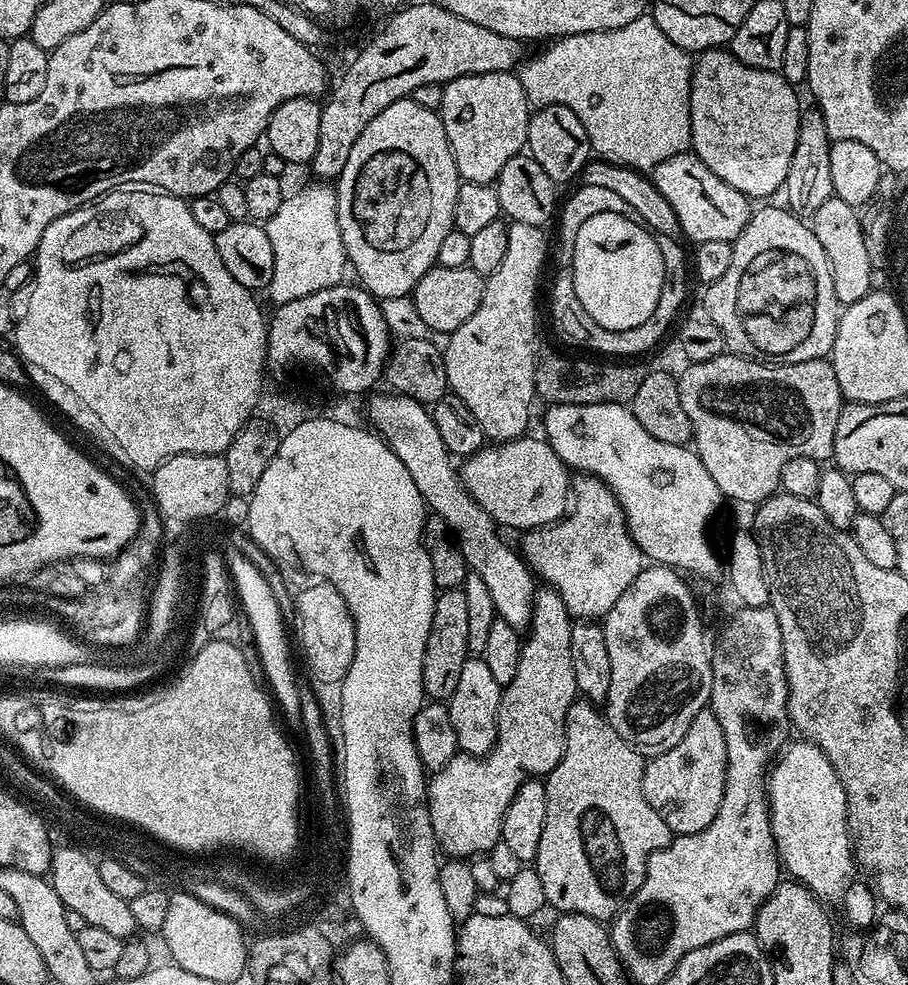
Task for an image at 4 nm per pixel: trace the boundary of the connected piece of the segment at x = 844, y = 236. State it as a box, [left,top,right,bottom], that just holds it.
[810,194,874,306]

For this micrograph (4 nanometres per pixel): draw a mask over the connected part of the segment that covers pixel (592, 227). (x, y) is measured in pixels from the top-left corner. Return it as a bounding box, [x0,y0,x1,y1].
[570,212,664,330]

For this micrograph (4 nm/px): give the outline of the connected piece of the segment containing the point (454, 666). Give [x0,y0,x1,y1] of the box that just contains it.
[422,587,470,702]

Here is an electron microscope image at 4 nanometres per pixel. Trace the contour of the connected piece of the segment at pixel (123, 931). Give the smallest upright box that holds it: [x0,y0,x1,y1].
[50,847,138,941]

